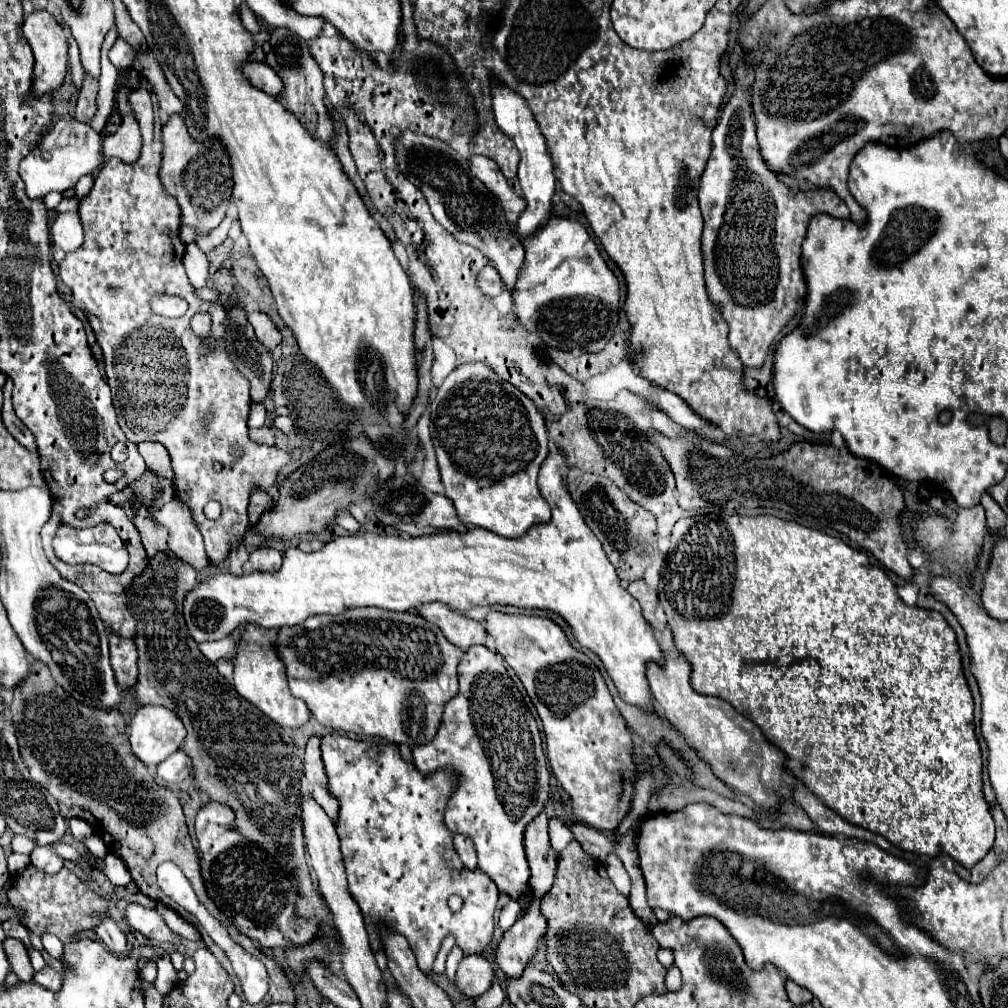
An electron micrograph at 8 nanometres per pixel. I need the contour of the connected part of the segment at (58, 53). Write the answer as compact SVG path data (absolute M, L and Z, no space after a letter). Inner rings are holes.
M38 9L24 19L22 33L24 33L28 45L32 47L34 61L36 61L34 63L34 85L32 85L32 89L36 91L36 95L44 95L44 93L58 89L66 77L66 71L68 71L66 29L46 9Z

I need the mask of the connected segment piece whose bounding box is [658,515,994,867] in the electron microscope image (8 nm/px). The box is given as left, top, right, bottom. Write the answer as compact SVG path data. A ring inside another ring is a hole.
M772 515L686 517L674 525L670 549L662 563L658 599L674 633L676 649L692 665L690 683L694 691L728 701L738 713L756 723L764 737L788 755L790 771L804 781L830 809L838 811L850 823L880 833L896 847L918 855L934 857L944 853L964 867L972 867L988 853L994 843L994 819L982 793L982 753L974 733L974 699L964 675L956 633L938 611L906 605L890 577L882 569L874 567L866 553L856 551L844 541L822 531Z

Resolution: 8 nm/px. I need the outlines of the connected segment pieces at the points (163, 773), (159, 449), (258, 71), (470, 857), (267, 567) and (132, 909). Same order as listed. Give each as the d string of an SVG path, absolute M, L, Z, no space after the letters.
M176 751L156 765L156 781L162 785L180 783L190 775L190 765L190 757L186 757L182 751Z
M152 441L138 443L138 453L144 457L144 461L146 461L150 471L156 471L163 478L170 481L173 480L174 474L171 467L170 455L168 455L168 451L160 443L152 443Z
M246 61L242 65L242 73L246 73L246 79L254 87L258 87L260 91L264 91L264 93L268 93L272 97L278 97L282 93L282 81L280 81L280 77L266 63Z
M452 835L452 841L454 841L454 849L456 849L456 853L458 853L464 867L466 869L476 869L478 860L472 841L466 835Z
M260 547L256 551L250 553L246 565L244 565L244 573L250 573L254 569L260 571L278 571L278 567L282 565L282 553L272 549L272 547Z
M130 903L126 905L126 923L142 933L144 937L158 941L158 943L174 943L178 941L178 935L174 931L168 929L168 925L164 923L164 919L158 915L158 911L152 911L140 903Z

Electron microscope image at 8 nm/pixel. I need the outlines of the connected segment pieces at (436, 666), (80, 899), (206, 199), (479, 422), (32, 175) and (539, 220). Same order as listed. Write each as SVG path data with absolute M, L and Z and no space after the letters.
M360 607L342 615L314 615L298 627L280 627L276 651L286 665L290 691L304 699L324 727L374 735L396 745L428 743L438 731L444 703L456 695L456 667L464 651L418 615L406 615L404 623L400 613Z
M30 865L26 871L14 877L14 885L8 895L14 907L20 907L20 897L30 897L28 901L30 923L46 925L46 931L54 933L62 943L70 943L76 931L92 929L94 927L94 921L90 919L92 913L106 911L106 901L98 897L94 891L90 891L86 883L78 879L74 873L70 873L68 869L62 869L56 875L46 875Z
M172 115L168 123L162 127L162 167L160 179L170 195L174 195L180 203L182 225L194 227L198 233L210 233L218 227L226 215L230 195L232 195L232 171L230 171L230 155L220 139L210 137L208 141L196 141L188 135L188 127L182 115Z
M464 363L444 379L430 401L430 435L436 447L442 483L446 487L444 495L452 499L464 525L482 527L502 537L520 537L532 525L550 519L550 507L536 485L540 465L548 455L544 419L518 387L498 379L486 363Z
M58 119L52 129L42 137L38 149L34 149L20 163L20 177L26 183L26 195L30 199L38 199L50 191L62 193L74 187L82 175L98 171L104 163L102 141L102 133L94 131L88 123L80 123L76 119Z
M490 79L490 93L492 93L492 107L496 125L506 133L508 139L514 141L518 153L520 153L520 165L518 165L518 181L522 187L522 197L526 201L526 209L518 217L518 233L520 237L530 237L534 231L538 231L542 225L550 221L554 215L552 211L552 197L556 191L556 177L552 169L552 157L548 153L546 137L540 133L538 121L534 119L534 113L530 111L526 99L522 99L514 89L506 87L506 83L498 83L498 79Z

